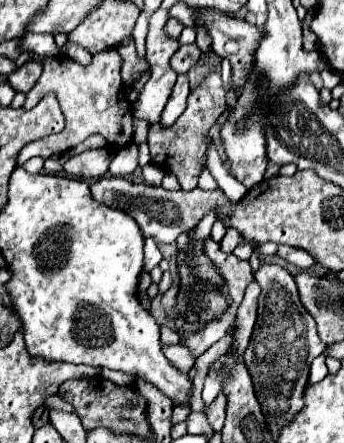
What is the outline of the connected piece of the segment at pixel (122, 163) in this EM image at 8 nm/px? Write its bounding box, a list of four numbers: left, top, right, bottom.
[108,143,138,175]

